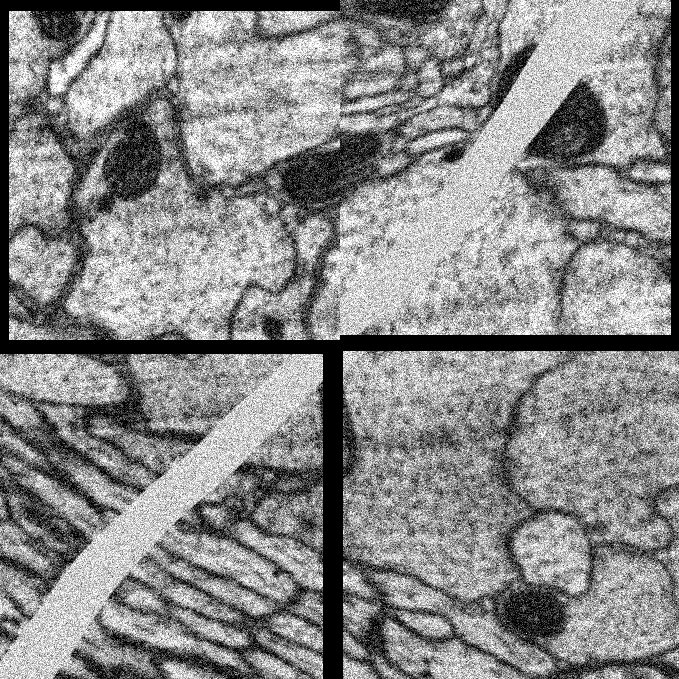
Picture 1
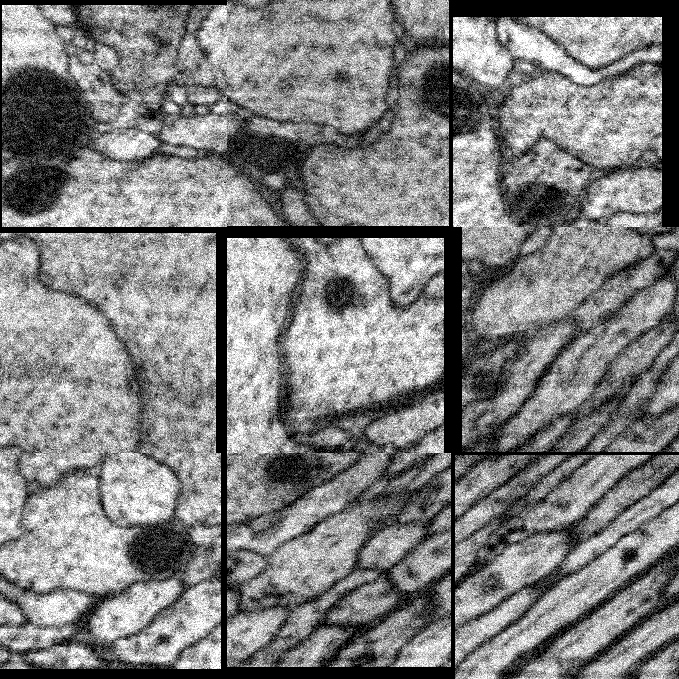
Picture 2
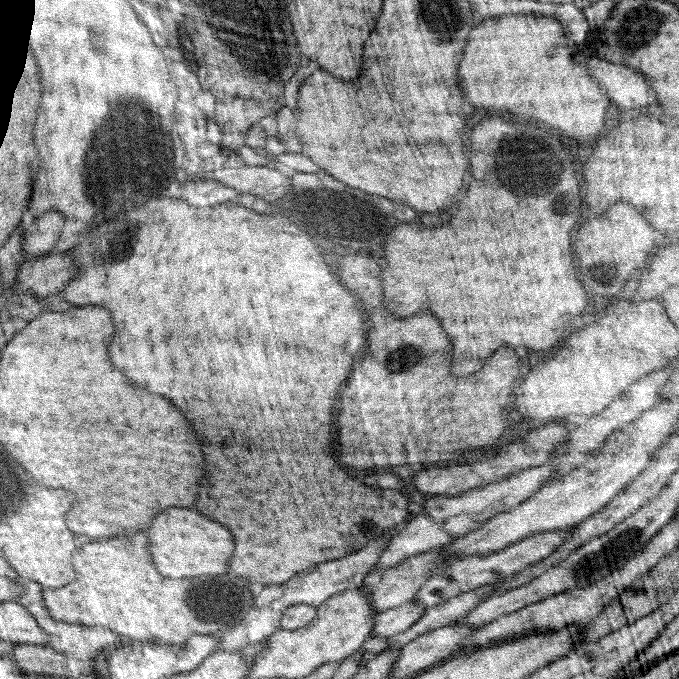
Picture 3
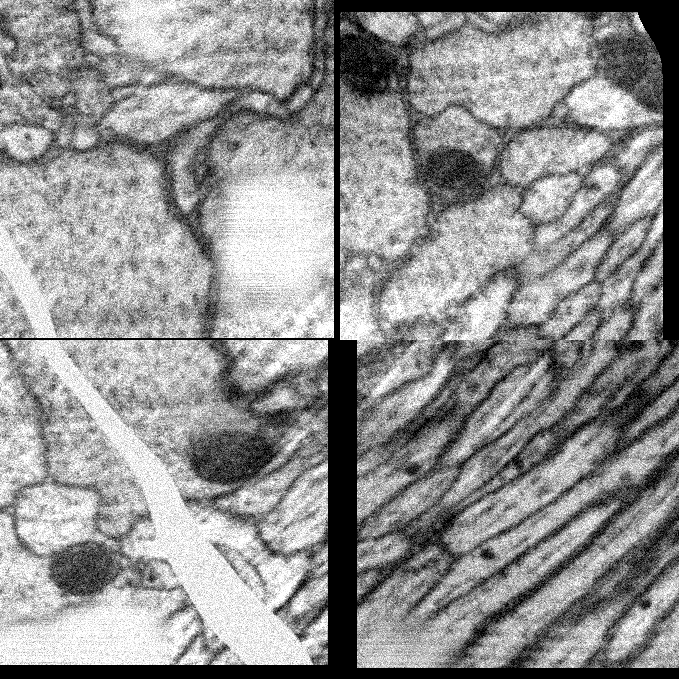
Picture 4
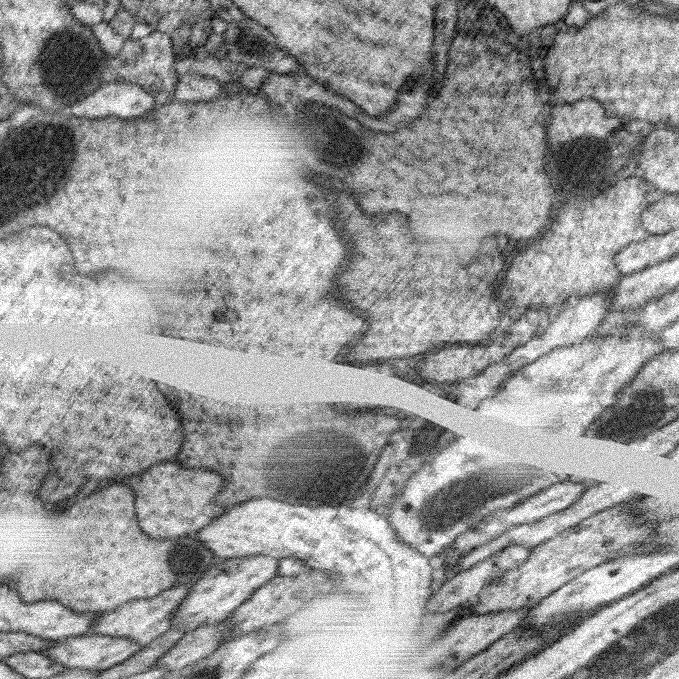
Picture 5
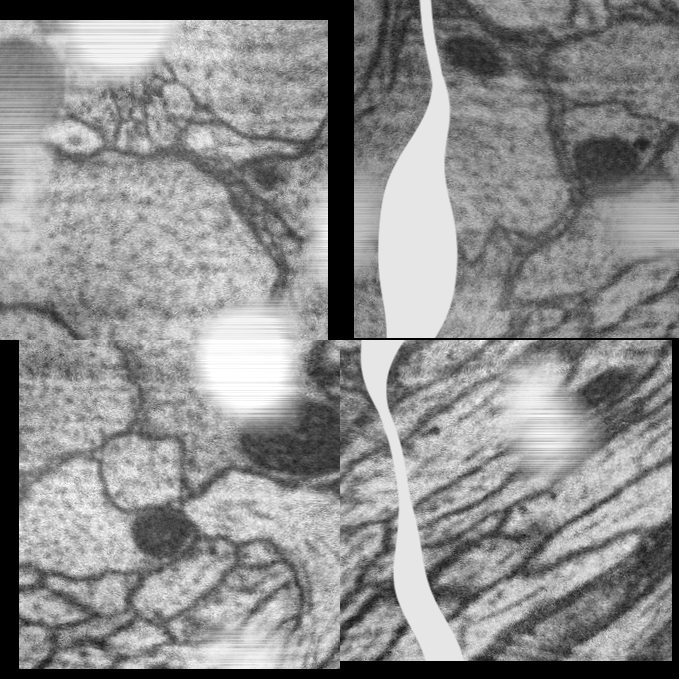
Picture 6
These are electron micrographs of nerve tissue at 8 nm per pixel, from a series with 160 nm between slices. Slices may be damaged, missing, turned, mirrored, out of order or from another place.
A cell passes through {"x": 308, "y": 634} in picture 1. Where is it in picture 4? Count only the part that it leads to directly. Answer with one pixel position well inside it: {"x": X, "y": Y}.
{"x": 409, "y": 503}

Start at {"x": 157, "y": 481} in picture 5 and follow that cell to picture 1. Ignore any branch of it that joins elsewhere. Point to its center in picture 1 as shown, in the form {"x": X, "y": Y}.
{"x": 552, "y": 552}

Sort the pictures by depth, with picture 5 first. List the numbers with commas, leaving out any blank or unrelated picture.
5, 6, 4, 2, 3, 1

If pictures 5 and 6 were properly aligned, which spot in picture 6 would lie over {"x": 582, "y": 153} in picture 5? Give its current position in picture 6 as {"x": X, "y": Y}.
{"x": 601, "y": 140}

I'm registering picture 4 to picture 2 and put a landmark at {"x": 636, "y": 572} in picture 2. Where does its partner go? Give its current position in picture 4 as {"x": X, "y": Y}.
{"x": 602, "y": 532}

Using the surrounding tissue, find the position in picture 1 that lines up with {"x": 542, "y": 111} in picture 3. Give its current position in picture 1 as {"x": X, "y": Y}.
{"x": 119, "y": 83}

